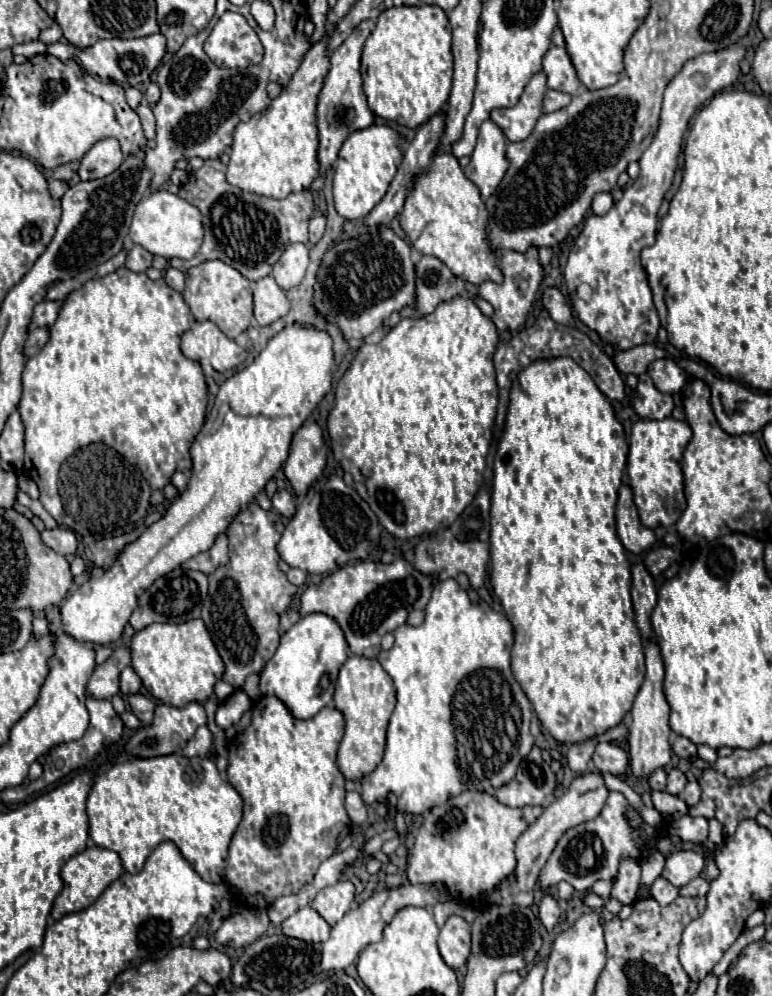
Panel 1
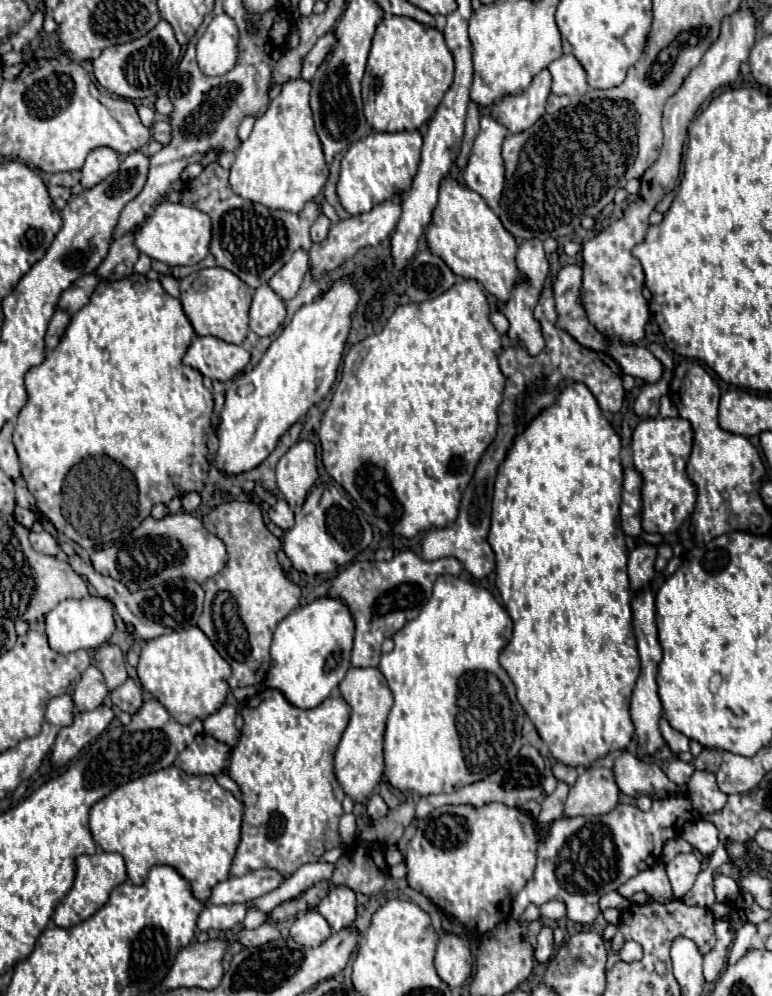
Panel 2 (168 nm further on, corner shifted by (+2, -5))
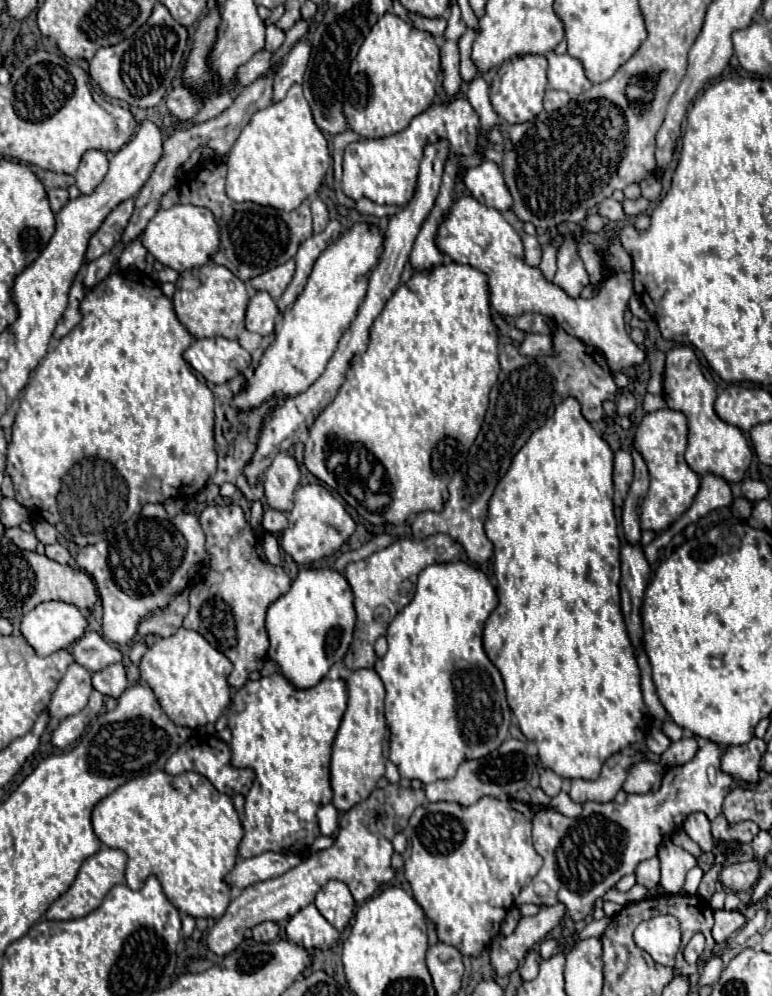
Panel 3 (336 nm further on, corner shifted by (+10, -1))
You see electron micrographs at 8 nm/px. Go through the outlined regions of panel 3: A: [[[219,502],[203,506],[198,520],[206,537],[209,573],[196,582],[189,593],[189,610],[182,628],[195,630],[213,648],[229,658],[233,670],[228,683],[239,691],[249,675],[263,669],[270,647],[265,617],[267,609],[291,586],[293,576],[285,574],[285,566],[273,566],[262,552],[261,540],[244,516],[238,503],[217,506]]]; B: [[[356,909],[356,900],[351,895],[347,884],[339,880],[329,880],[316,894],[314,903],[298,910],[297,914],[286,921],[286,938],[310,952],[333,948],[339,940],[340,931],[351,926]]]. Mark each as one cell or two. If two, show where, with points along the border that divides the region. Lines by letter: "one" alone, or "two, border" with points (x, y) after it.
A: one
B: two, border (314, 902), (316, 909), (339, 931)

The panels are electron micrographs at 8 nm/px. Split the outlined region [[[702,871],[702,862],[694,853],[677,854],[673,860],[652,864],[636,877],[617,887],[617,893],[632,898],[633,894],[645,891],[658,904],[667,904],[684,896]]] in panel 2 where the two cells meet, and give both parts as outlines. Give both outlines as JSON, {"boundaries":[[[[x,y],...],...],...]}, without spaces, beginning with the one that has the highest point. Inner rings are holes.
{"boundaries":[[[[694,853],[677,854],[673,860],[666,862],[666,873],[675,899],[680,899],[689,891],[700,871],[702,862]]],[[[663,861],[652,864],[649,869],[630,878],[623,885],[617,887],[616,891],[625,899],[632,898],[636,892],[645,891],[658,904],[667,904],[675,899],[666,873],[666,863]]]]}

